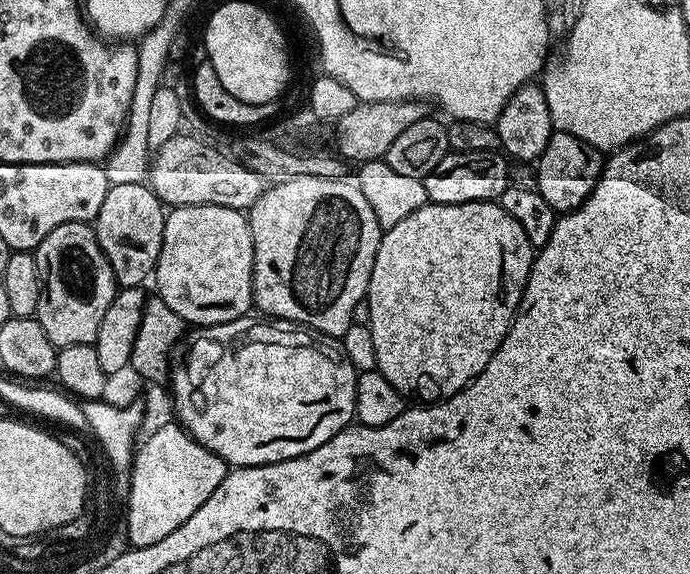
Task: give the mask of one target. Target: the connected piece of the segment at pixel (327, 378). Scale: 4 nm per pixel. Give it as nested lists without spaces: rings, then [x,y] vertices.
[[[249,314],[238,318],[234,322],[226,322],[225,324],[213,324],[203,329],[204,336],[200,336],[192,344],[192,349],[188,352],[188,364],[184,364],[180,369],[173,371],[170,376],[170,385],[172,384],[172,400],[176,403],[176,416],[175,419],[179,421],[185,432],[189,436],[193,436],[202,446],[206,446],[215,456],[221,456],[225,462],[230,466],[235,466],[237,469],[249,468],[250,466],[258,466],[259,464],[280,464],[283,460],[289,460],[290,458],[298,458],[302,454],[306,454],[310,450],[314,450],[318,446],[322,446],[327,440],[330,440],[342,432],[344,428],[349,427],[353,423],[356,414],[356,367],[345,358],[343,351],[335,343],[325,342],[319,335],[313,334],[311,331],[305,330],[300,326],[286,326],[283,320],[273,320],[271,318],[260,318],[257,322],[255,315]]]

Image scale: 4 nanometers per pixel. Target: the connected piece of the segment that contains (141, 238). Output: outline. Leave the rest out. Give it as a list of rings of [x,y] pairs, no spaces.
[[[147,183],[109,187],[94,221],[98,246],[106,254],[120,288],[139,288],[156,271],[158,254],[162,250],[165,205],[161,204]]]

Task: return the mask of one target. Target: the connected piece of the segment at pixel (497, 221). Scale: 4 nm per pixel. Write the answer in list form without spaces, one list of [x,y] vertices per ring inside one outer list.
[[[491,200],[482,202],[466,202],[465,204],[423,204],[414,214],[402,218],[398,226],[387,229],[381,235],[378,254],[374,258],[374,270],[370,274],[368,283],[368,294],[366,297],[366,309],[368,317],[366,323],[370,334],[374,334],[374,354],[376,355],[376,371],[382,373],[386,382],[398,390],[409,401],[419,402],[421,405],[429,406],[438,404],[441,400],[448,400],[454,394],[461,392],[470,381],[478,378],[482,370],[486,370],[486,362],[494,358],[498,346],[506,338],[510,330],[512,320],[520,305],[520,299],[524,293],[524,287],[528,281],[528,275],[532,269],[534,249],[532,243],[526,238],[526,230],[506,210],[500,208],[499,203]]]

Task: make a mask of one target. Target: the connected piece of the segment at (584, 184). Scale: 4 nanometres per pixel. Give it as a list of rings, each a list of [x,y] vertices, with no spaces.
[[[553,131],[550,142],[546,142],[546,150],[542,150],[539,160],[535,161],[536,191],[550,202],[550,206],[558,214],[572,212],[594,190],[594,186],[604,174],[605,157],[596,145],[587,144],[584,140],[574,138],[574,134]]]

